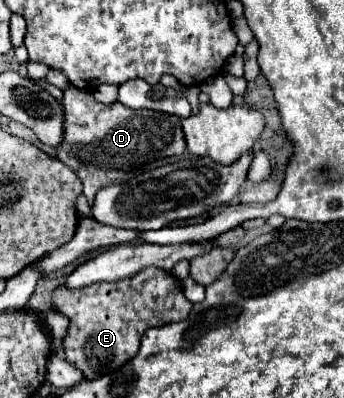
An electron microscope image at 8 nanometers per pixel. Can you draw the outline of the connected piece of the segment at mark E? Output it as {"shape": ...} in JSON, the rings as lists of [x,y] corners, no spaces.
{"shape":[[[157,267],[143,269],[125,281],[93,283],[77,291],[57,287],[53,291],[53,305],[71,321],[63,341],[65,359],[75,365],[85,379],[99,379],[119,369],[137,355],[141,335],[147,329],[185,321],[193,307],[183,295],[181,281],[177,281],[173,273],[169,275]]]}

